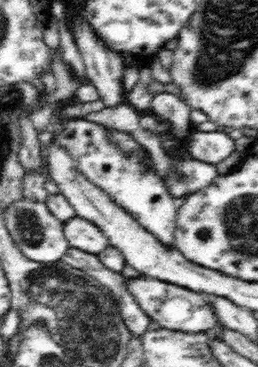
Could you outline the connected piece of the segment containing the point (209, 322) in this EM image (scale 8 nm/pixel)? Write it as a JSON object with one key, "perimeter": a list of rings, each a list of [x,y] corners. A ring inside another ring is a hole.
{"perimeter":[[[142,275],[125,278],[125,284],[130,296],[134,297],[146,315],[160,324],[160,328],[184,334],[207,334],[210,330],[220,327],[213,308],[206,302],[204,295],[198,292]]]}

